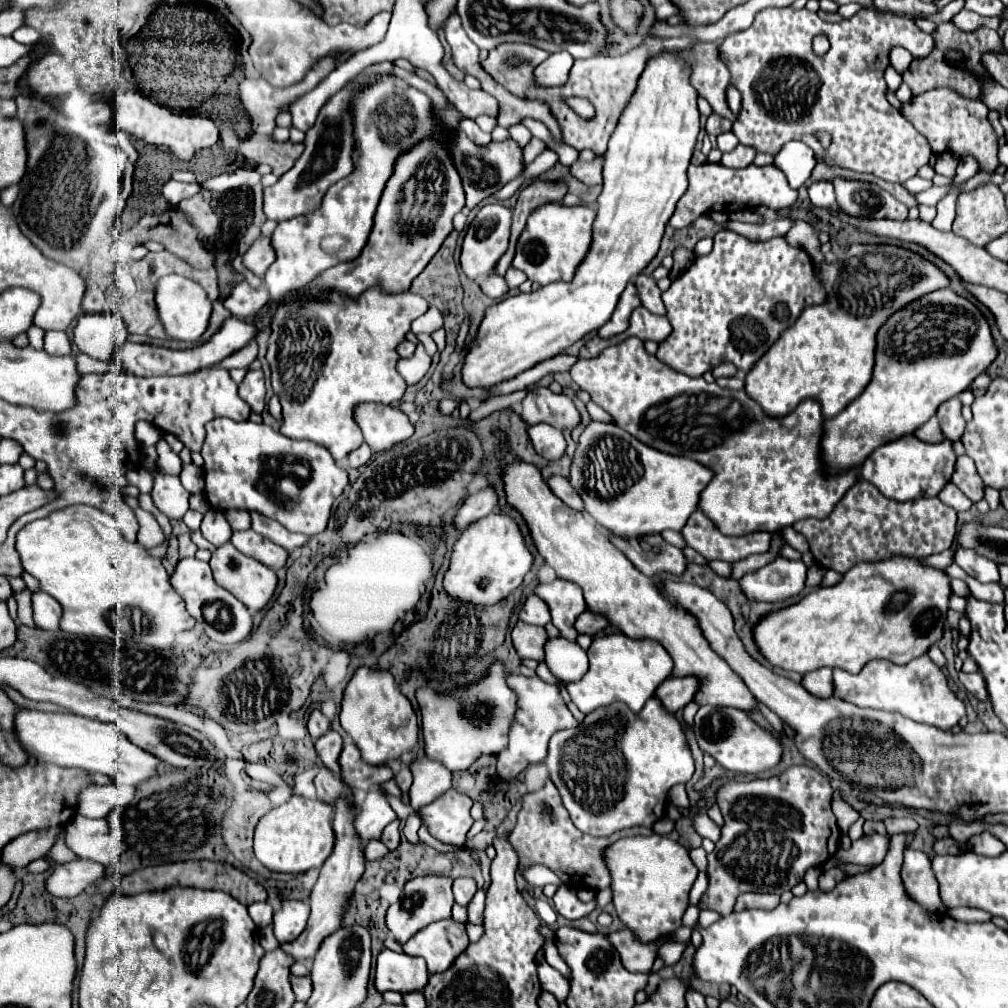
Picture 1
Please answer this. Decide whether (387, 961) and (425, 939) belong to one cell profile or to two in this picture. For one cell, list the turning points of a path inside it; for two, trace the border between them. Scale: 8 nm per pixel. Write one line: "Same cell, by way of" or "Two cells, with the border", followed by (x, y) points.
Two cells, with the border (403, 952), (407, 952), (407, 955), (422, 957), (427, 962), (427, 967), (430, 974)

